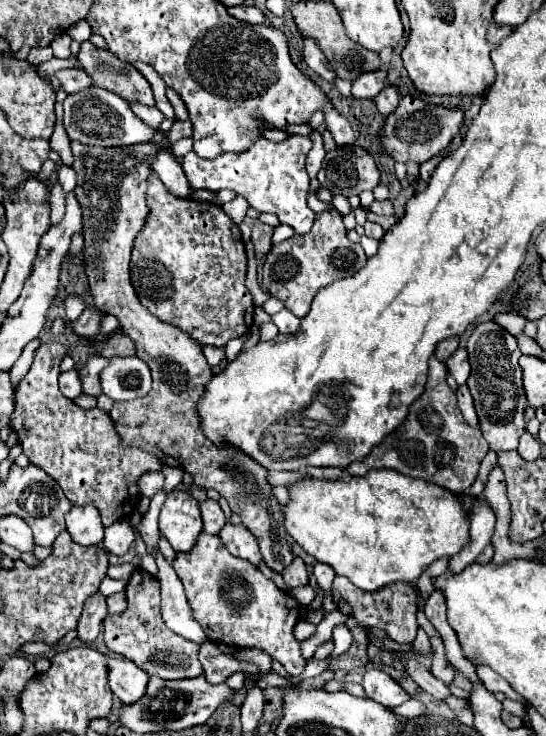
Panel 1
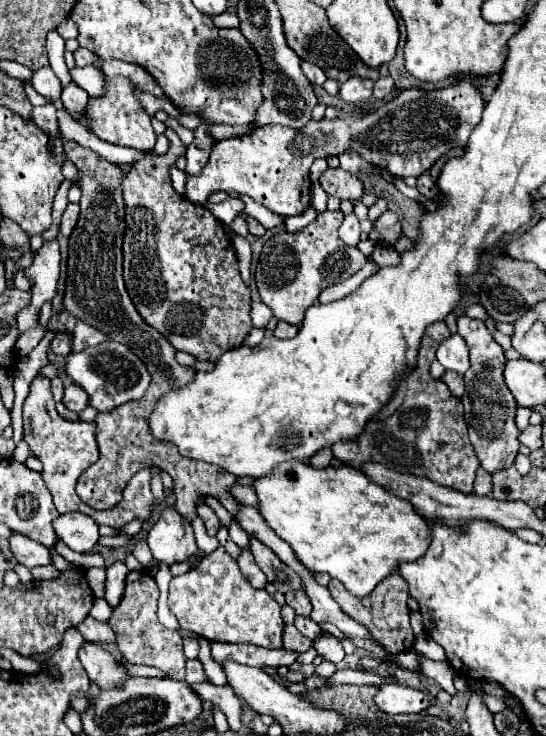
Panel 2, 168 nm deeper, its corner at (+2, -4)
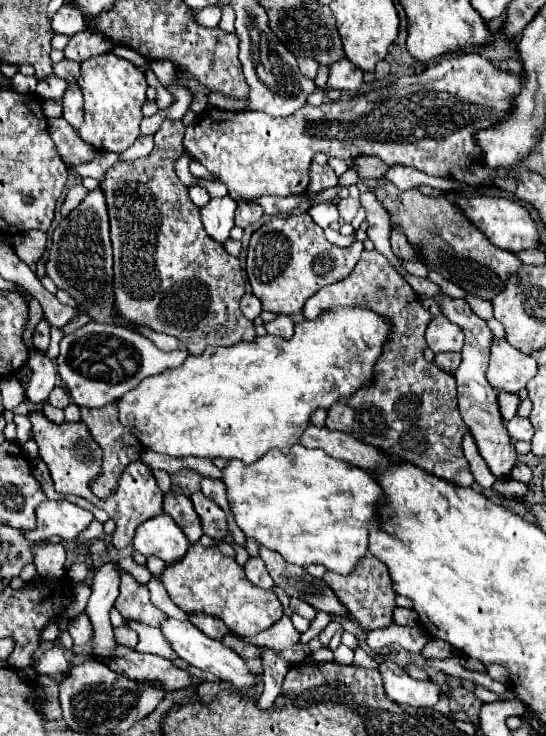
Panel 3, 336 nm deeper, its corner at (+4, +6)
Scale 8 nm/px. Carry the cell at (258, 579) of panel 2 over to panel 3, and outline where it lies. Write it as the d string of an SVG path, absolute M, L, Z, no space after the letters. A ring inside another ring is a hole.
M259 556L247 560L247 564L245 564L245 574L247 574L247 578L249 578L255 586L259 586L259 588L263 588L263 590L271 590L271 588L275 586L273 580L271 580L271 576L269 576L269 572L267 572L267 568L265 568L265 564L263 564L263 560L261 560Z

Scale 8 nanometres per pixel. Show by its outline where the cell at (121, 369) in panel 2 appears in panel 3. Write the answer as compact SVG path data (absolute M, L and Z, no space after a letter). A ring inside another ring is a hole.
M87 322L85 326L81 326L79 330L67 334L73 336L73 342L67 346L65 350L65 338L61 340L61 354L57 356L57 370L59 376L65 382L65 388L71 394L71 400L79 406L87 406L87 408L101 408L109 402L119 400L125 392L133 390L143 378L147 376L155 376L167 368L179 368L185 362L185 356L189 356L187 350L173 350L173 352L161 352L149 338L131 332L127 328L121 326L109 326L109 324L99 324L99 322Z

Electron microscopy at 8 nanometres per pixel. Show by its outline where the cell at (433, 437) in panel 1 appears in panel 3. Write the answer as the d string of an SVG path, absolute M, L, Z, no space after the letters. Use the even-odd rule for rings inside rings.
M363 250L361 260L345 280L329 284L313 294L305 302L303 316L315 318L321 310L347 304L373 308L391 320L393 330L383 356L373 368L373 384L361 388L349 402L335 404L327 412L327 428L351 434L389 458L411 462L453 484L471 486L475 480L469 462L461 452L461 440L469 430L455 406L455 378L439 370L433 362L429 364L423 360L423 350L427 348L425 328L429 326L429 320L433 320L429 310L423 308L415 290L377 250Z

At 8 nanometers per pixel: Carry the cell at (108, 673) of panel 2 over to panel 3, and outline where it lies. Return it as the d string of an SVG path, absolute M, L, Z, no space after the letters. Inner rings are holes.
M79 614L79 616L75 616L75 618L71 620L71 624L69 624L69 634L71 634L71 638L73 638L75 644L87 644L87 642L91 640L93 628L91 628L91 624L89 624L87 614Z

